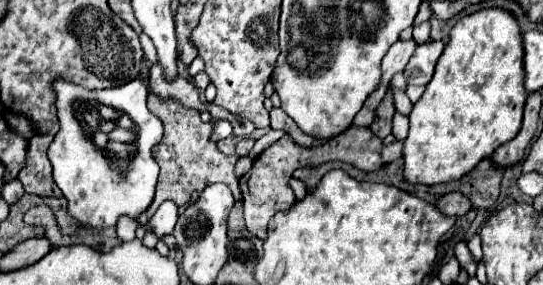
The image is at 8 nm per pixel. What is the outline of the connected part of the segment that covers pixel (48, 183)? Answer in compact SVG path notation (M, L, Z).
M33 135L29 139L27 161L19 173L19 181L27 193L39 197L61 197L59 187L51 177L51 161L47 157L47 149L53 141L53 135Z

